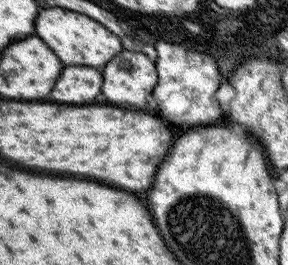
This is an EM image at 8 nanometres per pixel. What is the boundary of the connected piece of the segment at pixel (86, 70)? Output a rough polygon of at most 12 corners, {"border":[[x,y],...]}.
{"border":[[63,67],[49,97],[91,103],[101,75],[91,67]]}

